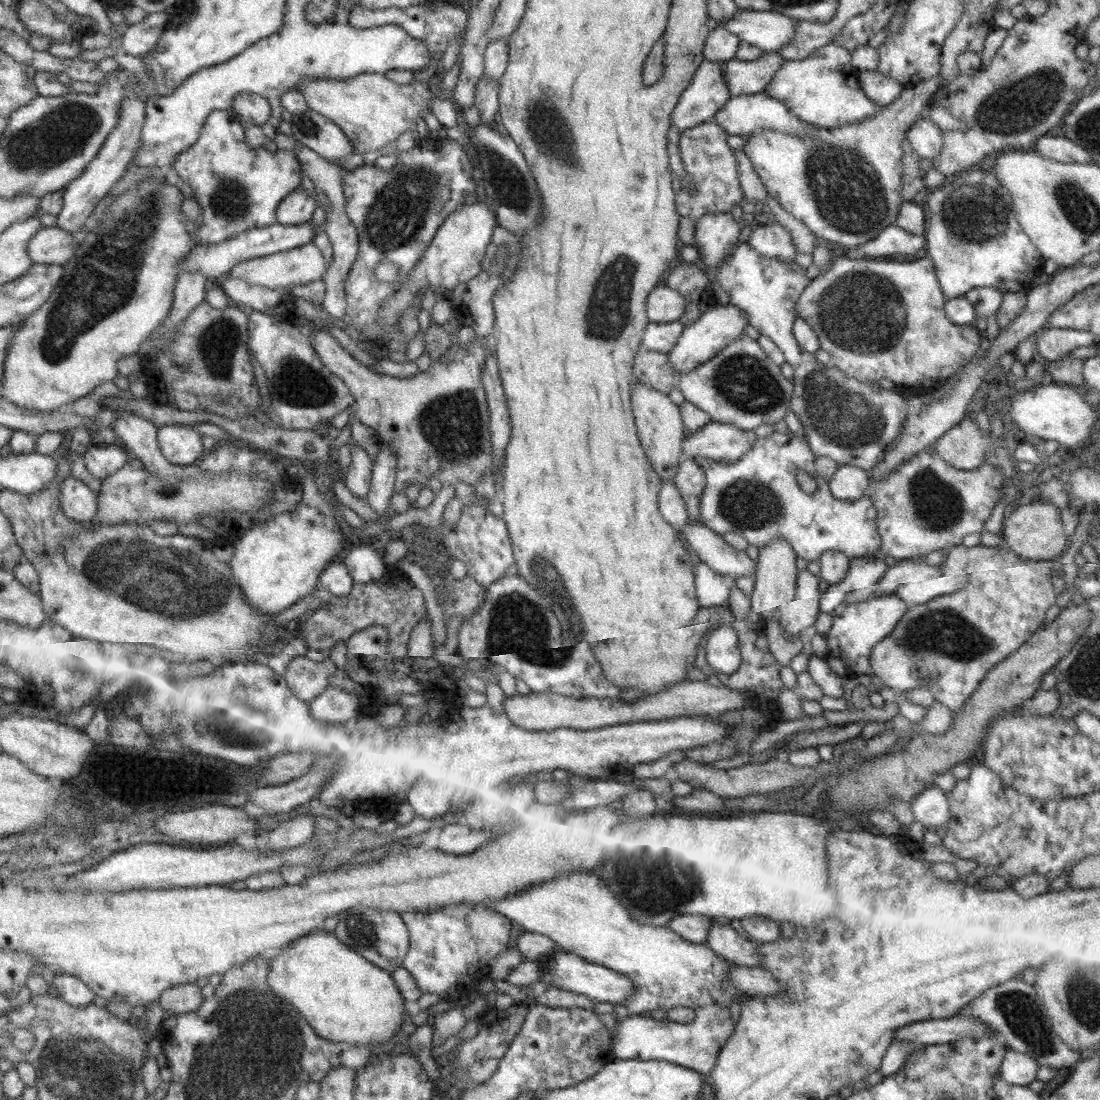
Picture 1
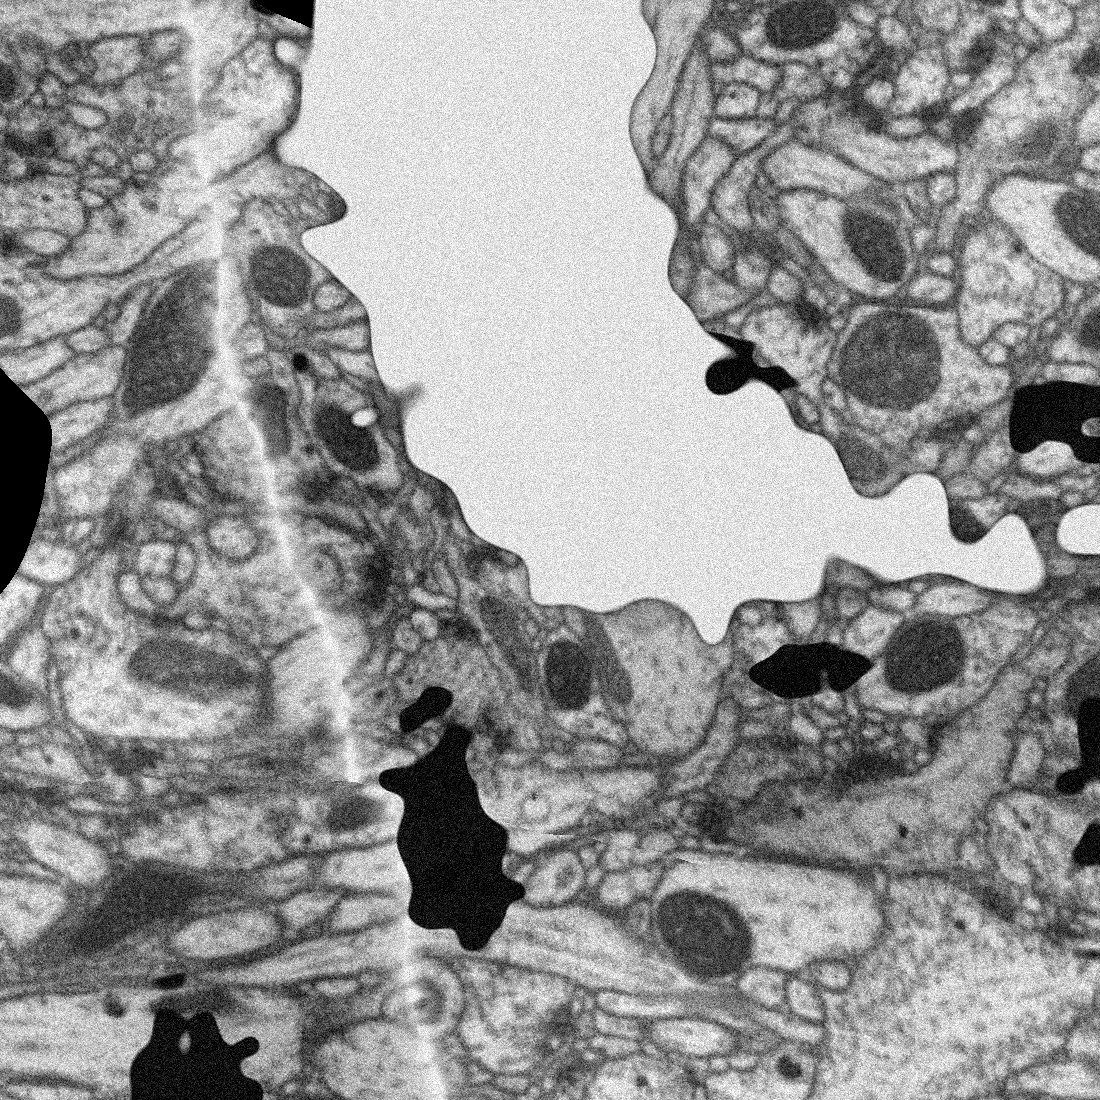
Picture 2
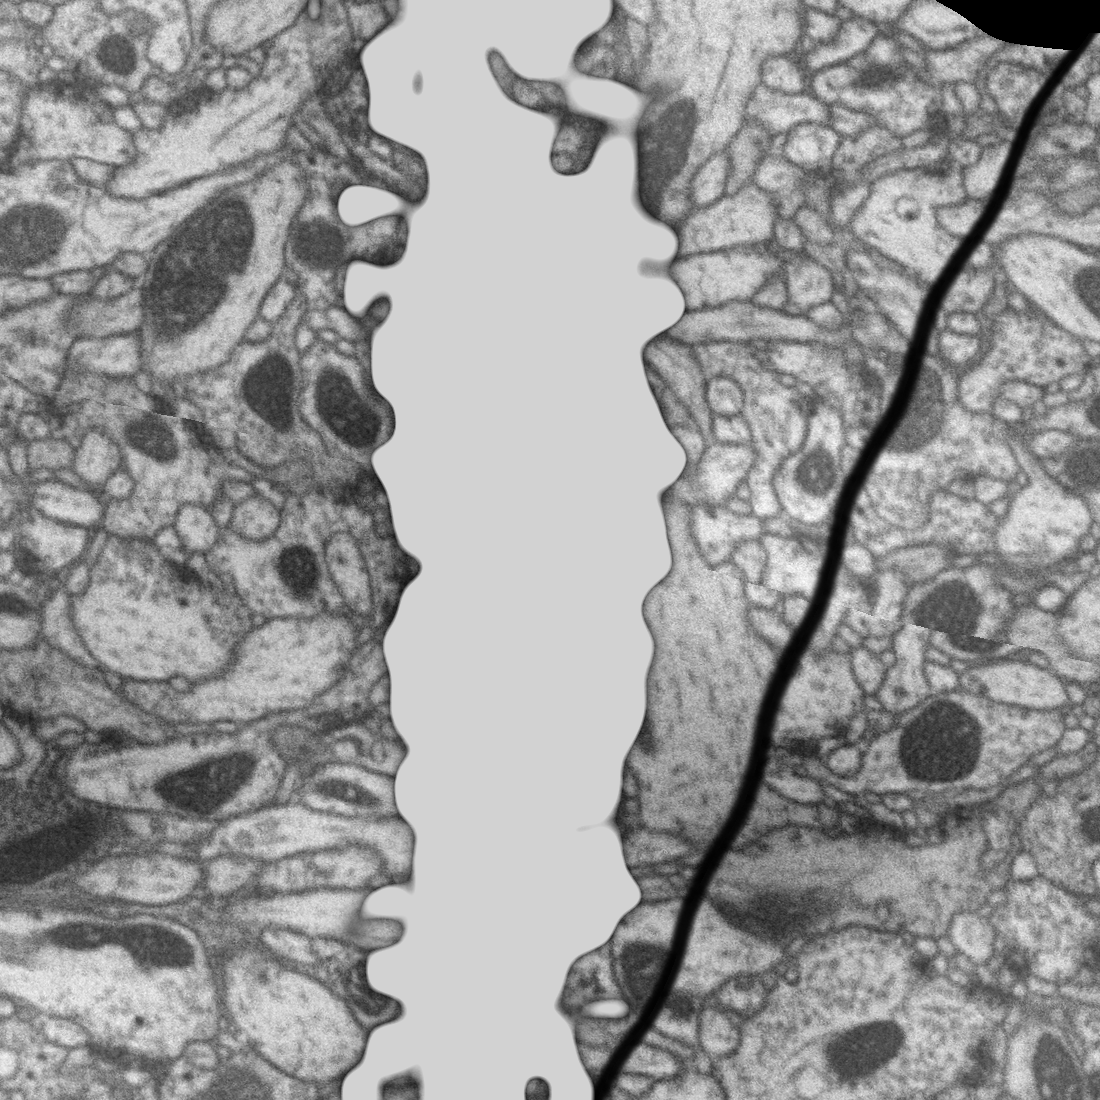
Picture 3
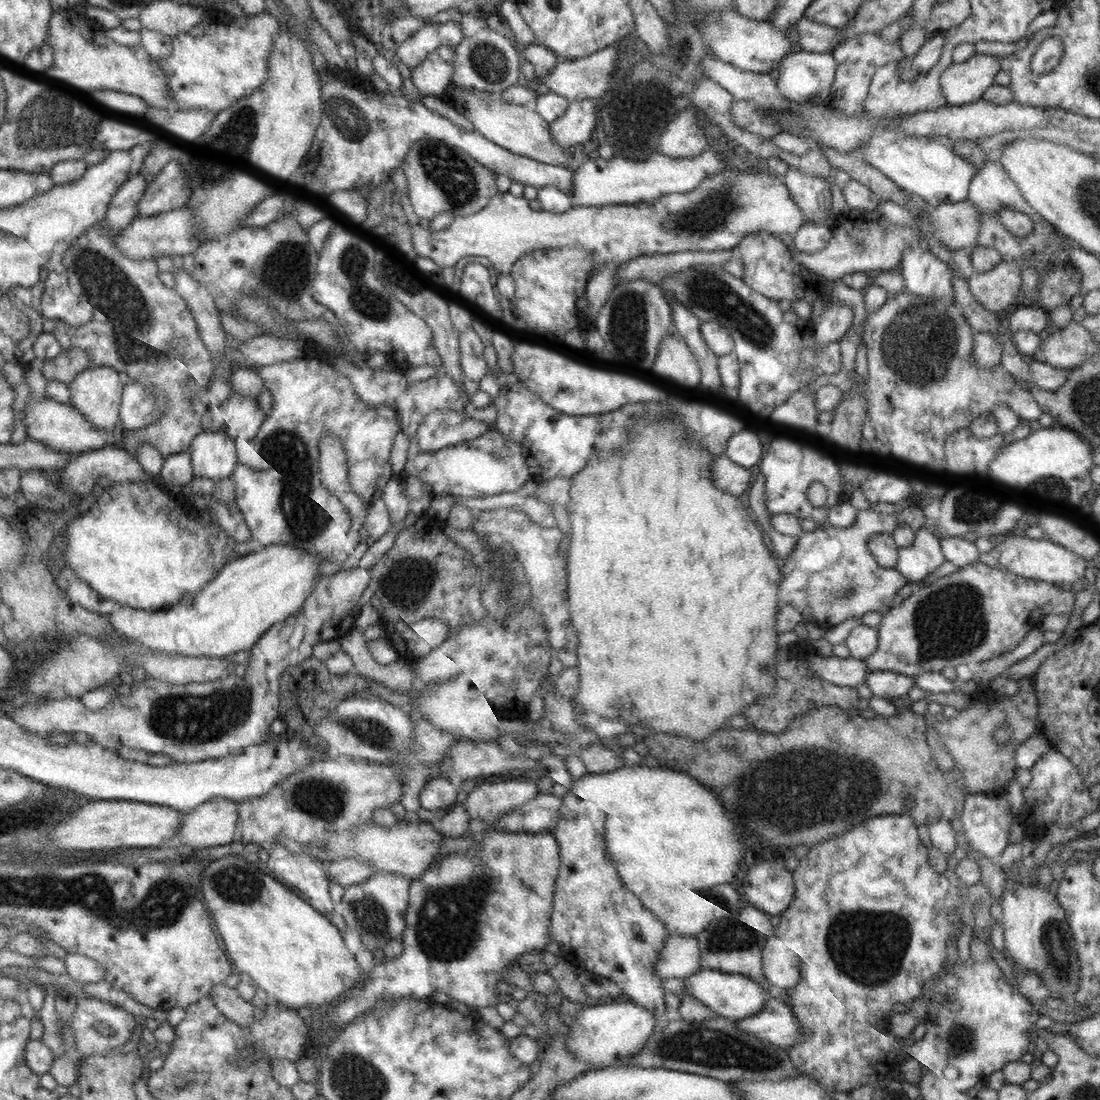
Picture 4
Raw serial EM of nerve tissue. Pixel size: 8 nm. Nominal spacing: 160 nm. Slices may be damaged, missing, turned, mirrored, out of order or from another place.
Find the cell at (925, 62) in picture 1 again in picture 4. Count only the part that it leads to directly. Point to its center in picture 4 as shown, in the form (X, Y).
(962, 83)

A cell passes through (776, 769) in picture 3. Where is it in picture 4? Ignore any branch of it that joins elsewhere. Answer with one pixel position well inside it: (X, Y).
(841, 671)

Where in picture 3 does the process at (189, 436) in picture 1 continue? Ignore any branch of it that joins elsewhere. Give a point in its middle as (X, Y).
(256, 518)

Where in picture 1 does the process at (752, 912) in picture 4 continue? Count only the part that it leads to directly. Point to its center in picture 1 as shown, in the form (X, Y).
(726, 943)

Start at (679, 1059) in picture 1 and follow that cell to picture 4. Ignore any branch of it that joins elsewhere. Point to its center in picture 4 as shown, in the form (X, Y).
(775, 1023)

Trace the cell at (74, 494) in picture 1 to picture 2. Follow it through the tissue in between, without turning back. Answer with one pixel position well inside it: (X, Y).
(131, 587)

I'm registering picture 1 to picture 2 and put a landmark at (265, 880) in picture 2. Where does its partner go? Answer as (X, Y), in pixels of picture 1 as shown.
(211, 780)

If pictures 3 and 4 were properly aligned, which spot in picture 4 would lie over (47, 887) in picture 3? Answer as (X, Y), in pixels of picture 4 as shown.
(66, 832)

